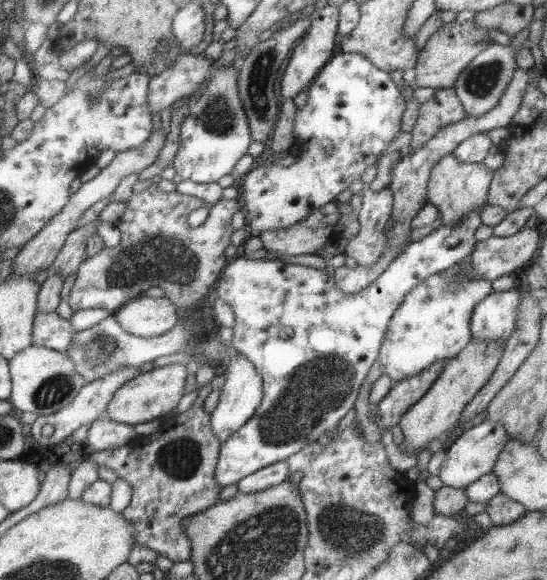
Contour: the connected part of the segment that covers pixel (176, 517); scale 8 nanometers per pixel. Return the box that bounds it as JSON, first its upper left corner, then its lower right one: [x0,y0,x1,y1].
[89,384,221,563]

